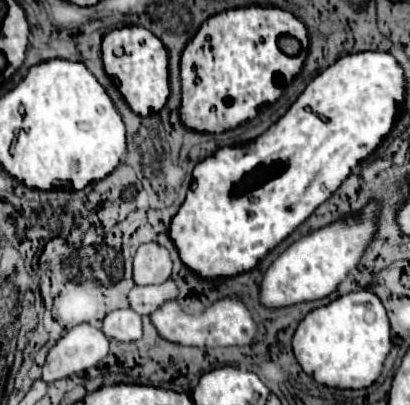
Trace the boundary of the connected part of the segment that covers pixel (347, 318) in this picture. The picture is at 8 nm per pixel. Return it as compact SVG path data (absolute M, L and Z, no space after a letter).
M361 289L313 309L293 335L293 353L301 369L317 383L337 389L371 387L391 349L391 327L383 303L369 289Z

